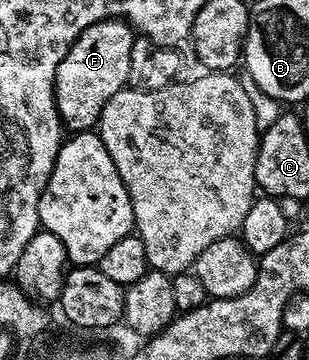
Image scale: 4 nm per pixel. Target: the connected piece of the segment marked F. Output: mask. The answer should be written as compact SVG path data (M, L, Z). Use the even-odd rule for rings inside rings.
M124 19L97 21L81 33L76 43L72 43L68 55L60 59L54 80L54 102L58 118L67 130L93 130L104 111L104 103L127 88L135 36L135 30Z

